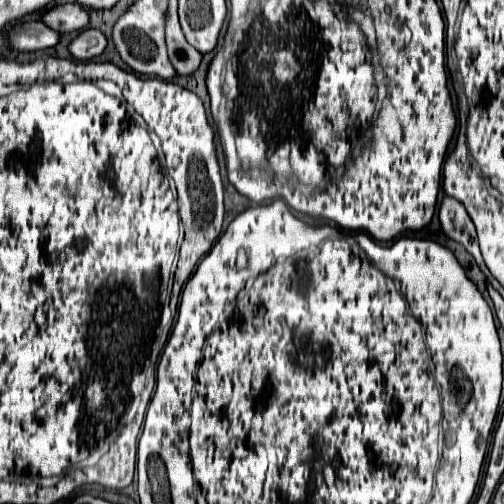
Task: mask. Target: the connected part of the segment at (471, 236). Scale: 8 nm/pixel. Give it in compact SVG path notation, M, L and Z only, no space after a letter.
M444 197L442 203L440 203L438 217L440 217L442 231L450 239L462 243L466 247L466 251L476 259L478 267L482 269L484 267L484 261L482 261L482 255L480 255L480 249L478 249L478 239L476 239L474 223L472 223L470 215L466 213L466 209L462 207L462 203L458 203L456 199Z

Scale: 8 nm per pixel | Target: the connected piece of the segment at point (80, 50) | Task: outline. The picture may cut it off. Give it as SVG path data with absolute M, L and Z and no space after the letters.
M84 29L72 43L70 43L70 53L76 59L92 59L104 53L108 45L108 39L102 31L98 29Z

